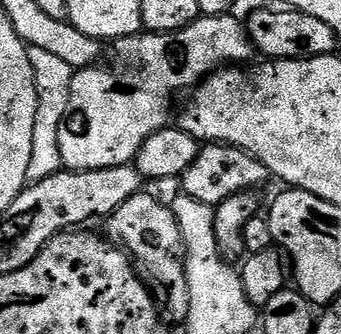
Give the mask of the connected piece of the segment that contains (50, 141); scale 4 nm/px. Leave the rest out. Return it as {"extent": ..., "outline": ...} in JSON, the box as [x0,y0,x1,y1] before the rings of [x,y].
{"extent":[28,47,74,184],"outline":[[[28,47],[28,56],[30,69],[34,69],[34,85],[38,89],[38,113],[34,113],[34,145],[30,149],[28,170],[28,183],[33,184],[46,181],[46,177],[54,177],[64,167],[62,149],[58,145],[58,129],[62,129],[62,117],[66,117],[66,108],[70,106],[74,68],[43,49]]]}

